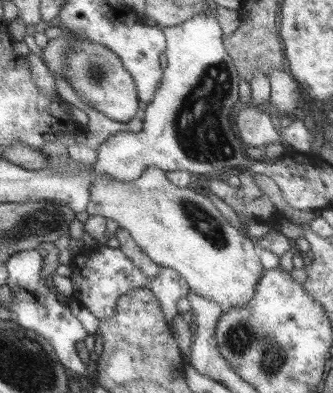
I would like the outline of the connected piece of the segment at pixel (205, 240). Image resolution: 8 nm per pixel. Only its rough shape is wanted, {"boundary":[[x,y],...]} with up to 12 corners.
{"boundary":[[145,169],[93,179],[153,262],[224,312],[256,296],[253,239],[207,195]]}

